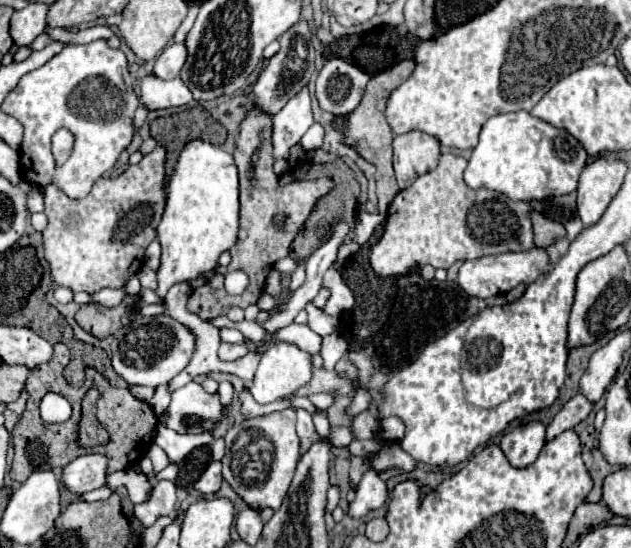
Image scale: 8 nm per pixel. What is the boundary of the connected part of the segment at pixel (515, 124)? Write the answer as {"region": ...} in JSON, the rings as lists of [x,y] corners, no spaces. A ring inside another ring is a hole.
{"region":[[[529,111],[503,113],[483,125],[479,143],[465,169],[465,183],[473,189],[487,187],[505,193],[513,201],[541,201],[575,191],[587,159],[585,147],[567,131],[551,127],[551,123],[537,119]]]}

